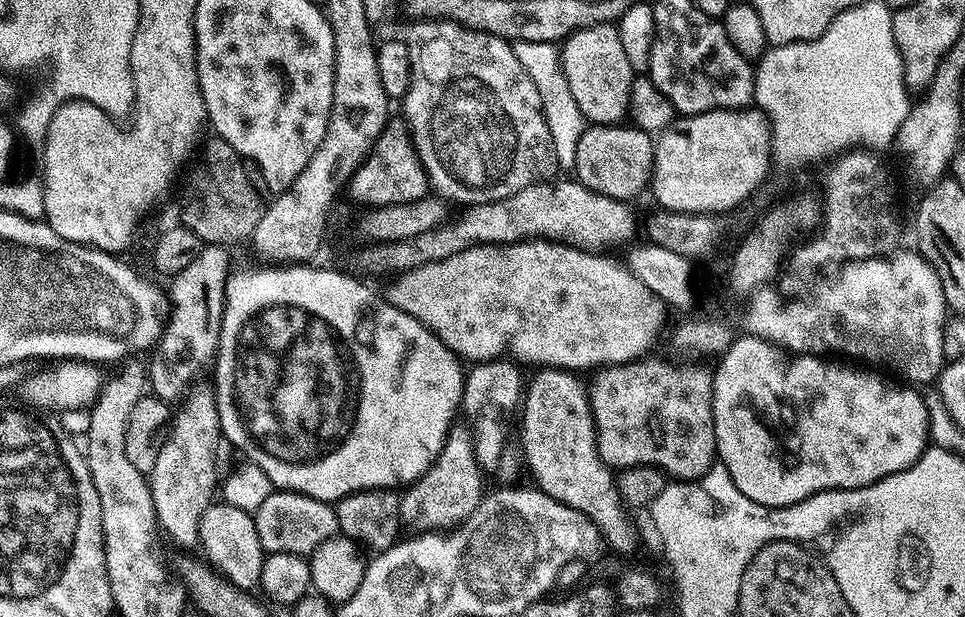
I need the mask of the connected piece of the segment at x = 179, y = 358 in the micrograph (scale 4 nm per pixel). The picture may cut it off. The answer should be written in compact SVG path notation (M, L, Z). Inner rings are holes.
M223 244L201 247L198 258L194 258L194 262L190 262L190 266L186 266L186 270L182 270L171 281L170 317L163 336L151 353L152 365L149 363L146 368L151 391L160 400L179 401L189 391L193 383L191 380L203 370L204 364L213 363L216 349L220 346L224 292L228 289L230 269L233 267L228 252L229 249Z

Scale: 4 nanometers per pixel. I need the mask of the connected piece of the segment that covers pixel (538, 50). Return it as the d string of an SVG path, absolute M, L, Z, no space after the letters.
M516 40L511 43L514 56L522 63L531 81L538 89L540 101L543 103L544 117L550 130L551 142L555 148L557 163L561 166L573 167L576 162L577 142L588 127L587 120L578 108L574 96L570 93L566 82L562 58L559 49L550 43L526 42Z

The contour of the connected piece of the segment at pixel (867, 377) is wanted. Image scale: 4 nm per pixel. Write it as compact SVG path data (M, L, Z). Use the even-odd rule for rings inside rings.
M747 334L742 338L733 339L727 352L719 357L720 365L715 365L712 378L712 409L714 410L714 434L716 435L716 454L719 463L726 466L734 486L746 494L746 498L754 498L762 506L771 508L785 508L787 504L802 502L819 492L829 492L831 488L865 488L887 476L905 472L912 467L921 456L924 449L929 447L929 401L924 401L919 396L917 389L912 386L895 388L887 384L880 376L875 376L875 371L865 370L860 366L847 368L844 364L831 364L831 359L819 356L806 356L803 354L792 355L785 349L775 347L766 340Z

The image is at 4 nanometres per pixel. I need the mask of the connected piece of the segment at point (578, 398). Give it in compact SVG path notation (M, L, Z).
M541 368L535 373L532 381L527 381L526 391L522 396L522 415L520 420L520 444L522 460L532 471L535 487L545 492L550 498L578 510L600 531L601 541L609 544L613 553L621 557L628 556L640 544L640 536L636 533L636 524L631 520L629 509L620 499L616 489L616 476L613 469L605 464L596 449L596 428L592 421L590 396L586 386L580 382L577 373L563 368Z

